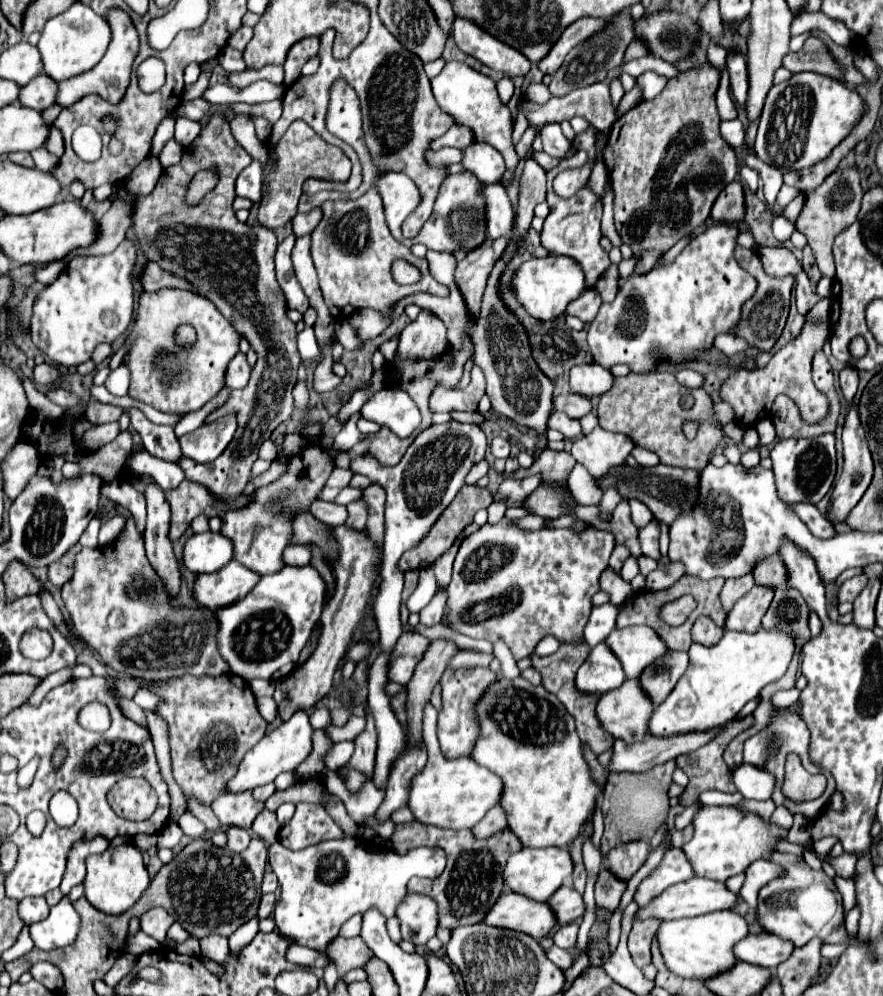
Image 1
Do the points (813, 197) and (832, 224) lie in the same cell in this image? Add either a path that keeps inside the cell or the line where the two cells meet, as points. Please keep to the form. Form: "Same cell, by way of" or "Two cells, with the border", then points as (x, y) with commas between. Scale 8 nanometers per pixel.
Same cell, by way of (820, 211)

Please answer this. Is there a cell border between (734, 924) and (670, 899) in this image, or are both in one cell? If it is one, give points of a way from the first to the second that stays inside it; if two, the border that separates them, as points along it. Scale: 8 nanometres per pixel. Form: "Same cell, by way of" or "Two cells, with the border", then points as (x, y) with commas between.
Two cells, with the border (663, 920), (674, 920), (681, 919), (684, 917), (697, 917), (698, 915), (703, 915), (706, 913), (734, 910)

